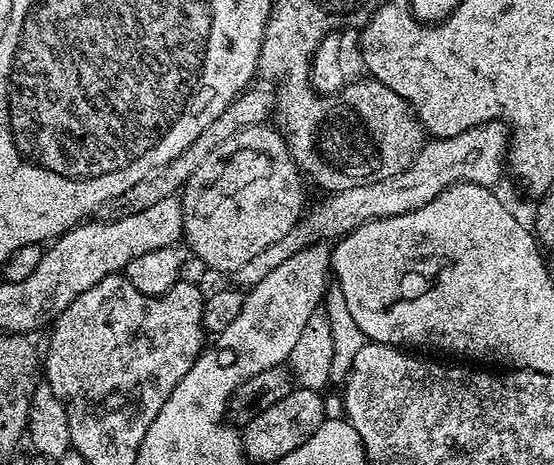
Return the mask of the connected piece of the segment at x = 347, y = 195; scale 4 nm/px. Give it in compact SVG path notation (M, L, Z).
M490 120L479 126L465 128L455 135L428 139L407 170L366 186L355 186L326 195L279 242L273 242L260 254L233 274L234 283L242 289L257 285L280 263L313 244L338 239L353 232L367 221L411 213L431 202L453 184L468 183L496 187L505 172L510 131L504 121Z

